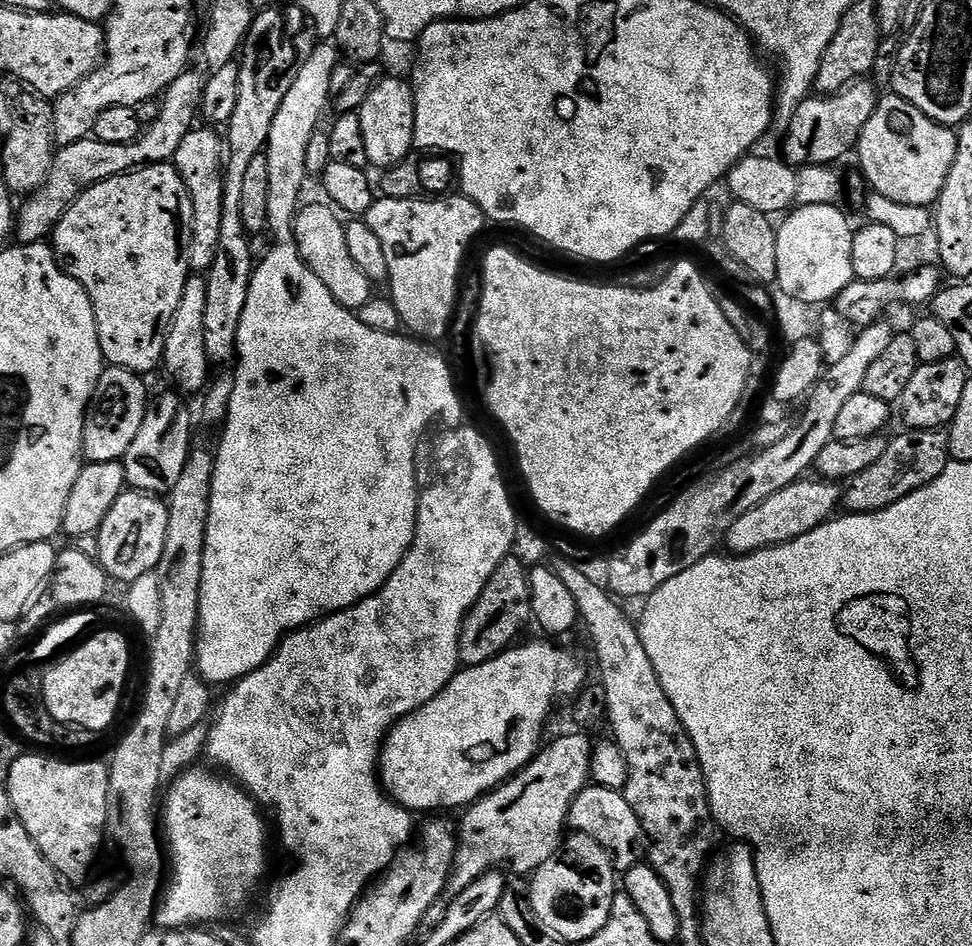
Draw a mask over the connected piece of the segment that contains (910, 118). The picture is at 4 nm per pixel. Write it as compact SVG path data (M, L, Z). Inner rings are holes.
M884 94L862 130L859 152L859 171L875 195L927 208L935 205L946 174L950 174L950 166L954 166L956 132L949 125L934 122L901 96Z

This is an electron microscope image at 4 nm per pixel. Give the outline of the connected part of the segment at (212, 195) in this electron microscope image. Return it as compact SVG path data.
M197 126L178 145L178 154L174 154L171 163L178 170L186 190L190 194L192 207L192 233L190 234L190 250L188 251L188 266L193 273L207 274L214 262L214 254L218 254L218 238L222 235L222 194L224 193L224 165L226 163L226 140L220 136L215 127Z

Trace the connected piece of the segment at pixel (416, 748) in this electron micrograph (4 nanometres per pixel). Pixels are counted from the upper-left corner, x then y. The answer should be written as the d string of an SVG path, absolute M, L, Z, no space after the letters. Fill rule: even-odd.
M539 638L533 644L520 644L509 647L500 653L490 662L479 664L473 668L467 666L461 667L457 671L456 677L450 681L444 689L441 690L426 706L414 710L410 715L404 716L395 724L384 739L384 746L380 750L380 762L378 765L378 775L382 781L382 787L397 804L407 808L413 814L419 812L432 812L428 814L440 814L443 808L460 808L467 809L468 805L475 804L482 796L487 796L489 792L500 787L501 784L512 779L516 773L526 767L537 752L542 747L540 735L544 732L544 723L548 720L548 715L552 712L552 703L555 702L556 696L567 696L572 698L576 696L580 689L584 688L586 679L584 679L584 664L568 648L559 648L559 643L549 642L547 639Z

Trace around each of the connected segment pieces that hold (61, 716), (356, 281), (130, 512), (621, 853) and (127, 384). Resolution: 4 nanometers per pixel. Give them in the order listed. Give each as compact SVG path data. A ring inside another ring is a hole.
M102 630L94 638L77 644L73 652L57 659L49 668L52 669L43 673L44 701L57 725L103 734L120 712L120 699L128 680L127 638L120 632Z
M308 204L297 211L296 214L296 239L294 241L300 250L300 257L306 262L306 266L310 266L310 270L314 270L314 274L318 274L318 278L322 278L322 286L326 286L326 290L330 290L330 294L334 294L334 298L344 308L359 310L362 306L366 306L366 302L371 300L374 295L373 281L366 278L366 274L362 274L362 270L358 270L358 266L354 266L354 258L350 258L350 250L346 250L346 234L344 233L346 224L342 219L339 220L337 209L324 204Z
M125 490L118 502L110 506L110 514L106 514L106 522L102 522L96 534L101 550L100 565L113 581L121 580L124 586L129 586L142 575L159 569L162 549L166 547L167 521L167 503L151 492Z
M599 786L584 788L570 806L568 824L575 831L585 832L603 848L607 848L615 867L621 873L629 872L636 864L645 863L649 846L648 835L638 814L634 814L634 810L630 810L630 802L626 802L623 791L615 792Z
M105 367L84 413L84 458L87 463L123 461L150 403L148 388L140 380L143 379L137 373L125 368Z

